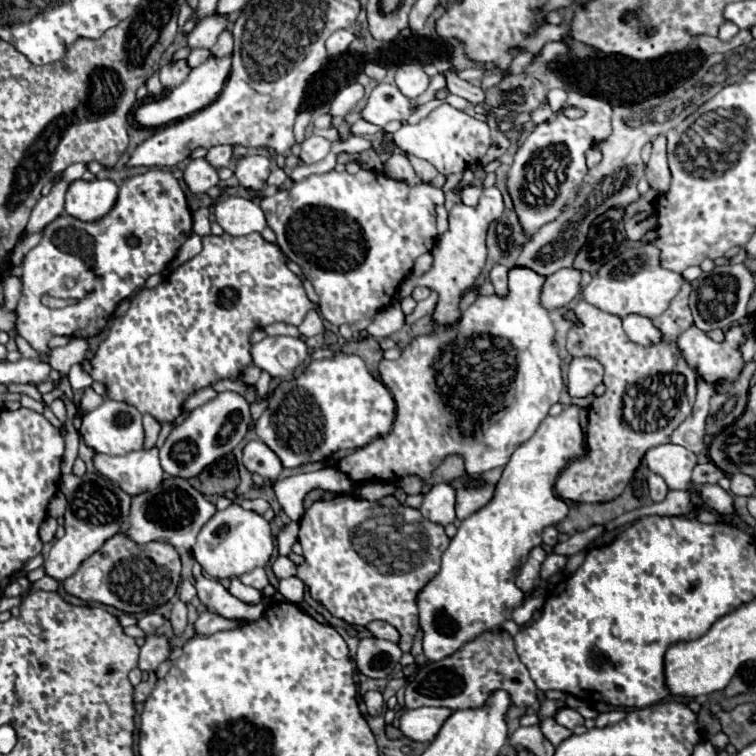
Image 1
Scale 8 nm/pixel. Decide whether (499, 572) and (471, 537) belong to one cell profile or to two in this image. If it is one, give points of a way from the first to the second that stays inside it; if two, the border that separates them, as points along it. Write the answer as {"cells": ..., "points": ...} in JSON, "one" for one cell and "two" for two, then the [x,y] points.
{"cells":"one","points":[[482,561]]}

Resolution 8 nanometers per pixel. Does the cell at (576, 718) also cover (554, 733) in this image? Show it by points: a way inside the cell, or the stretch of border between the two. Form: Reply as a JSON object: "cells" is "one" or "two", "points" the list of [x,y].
{"cells":"two","points":[[553,717],[557,724],[565,726],[565,728],[568,728],[569,730],[573,731]]}

